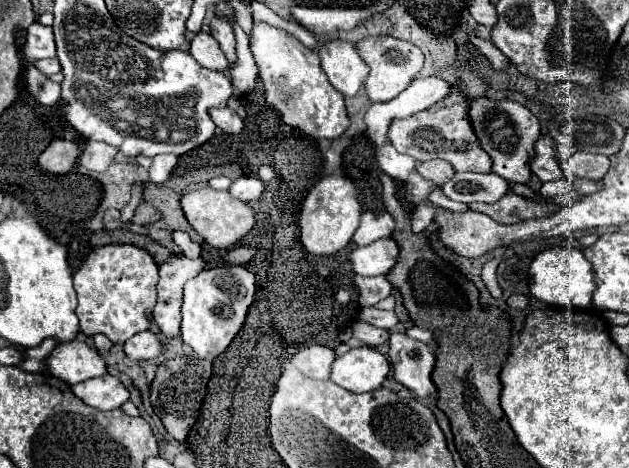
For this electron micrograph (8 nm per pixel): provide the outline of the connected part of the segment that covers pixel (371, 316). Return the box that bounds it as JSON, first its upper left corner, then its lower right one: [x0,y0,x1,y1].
[358,307,398,330]

